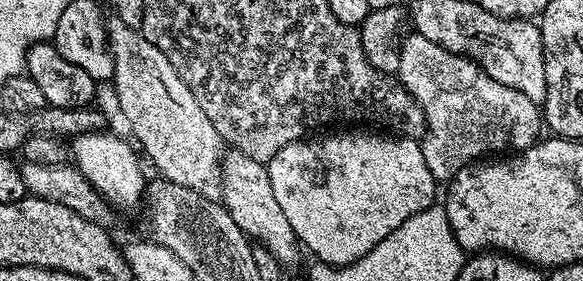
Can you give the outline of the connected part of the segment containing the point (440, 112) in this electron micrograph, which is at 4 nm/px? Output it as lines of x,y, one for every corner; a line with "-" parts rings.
409,33
405,40
400,40
399,46
401,52
396,78
409,90
425,114
426,132
420,144
423,161
427,161
427,169
431,169
434,179
448,181
469,163
484,160
494,153
520,153
538,142
542,134
540,131
543,131
543,115
538,104
533,103
529,97
507,85
499,85
499,81
487,77
487,73
473,60
456,55
435,41
427,41
427,37
422,35

